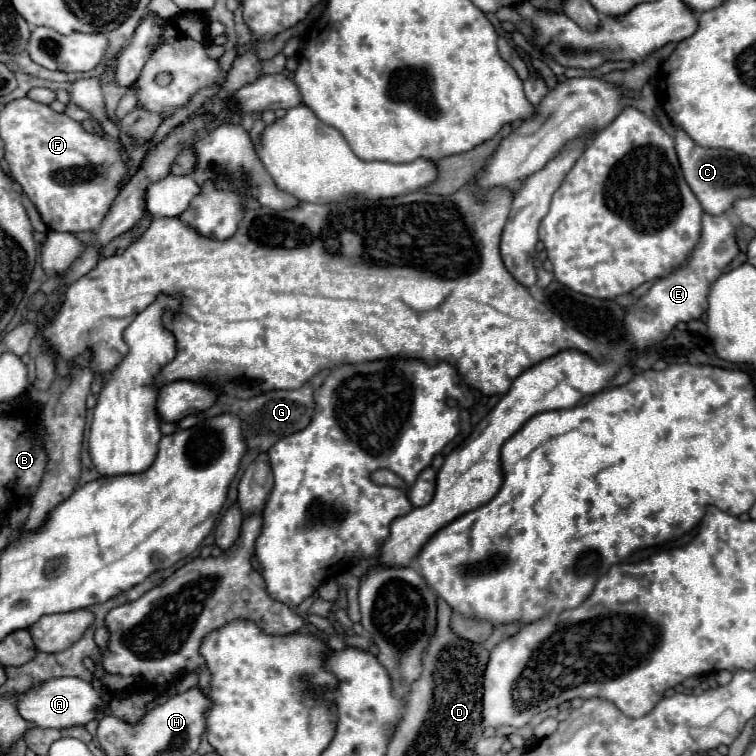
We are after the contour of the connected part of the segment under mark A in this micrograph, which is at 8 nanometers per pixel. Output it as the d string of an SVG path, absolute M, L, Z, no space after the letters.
M51 678L45 680L27 692L17 696L17 710L25 722L35 728L69 728L69 726L83 726L95 718L97 710L103 708L103 700L99 690L93 684L77 678Z

